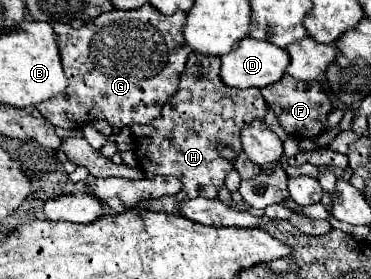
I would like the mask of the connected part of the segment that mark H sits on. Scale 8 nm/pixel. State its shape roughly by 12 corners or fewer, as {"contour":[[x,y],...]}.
{"contour":[[189,54],[161,116],[131,126],[145,176],[217,198],[239,132],[267,114],[261,90],[225,86],[219,56]]}

